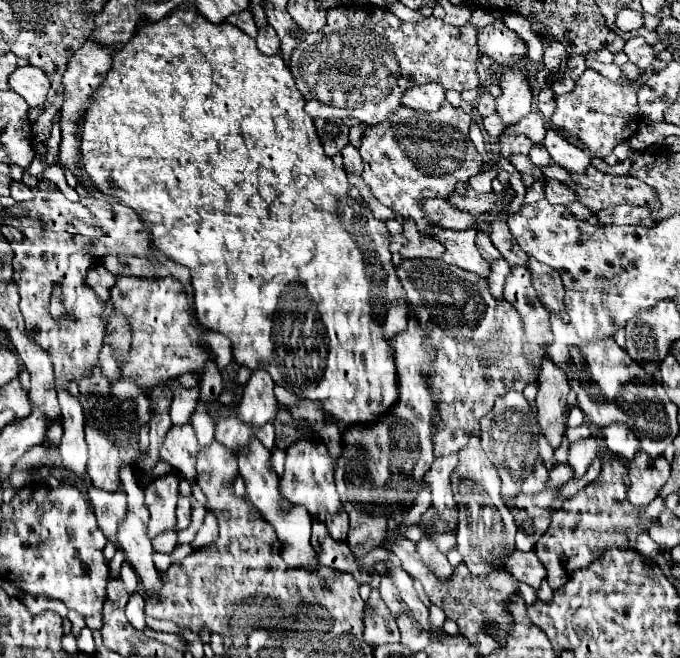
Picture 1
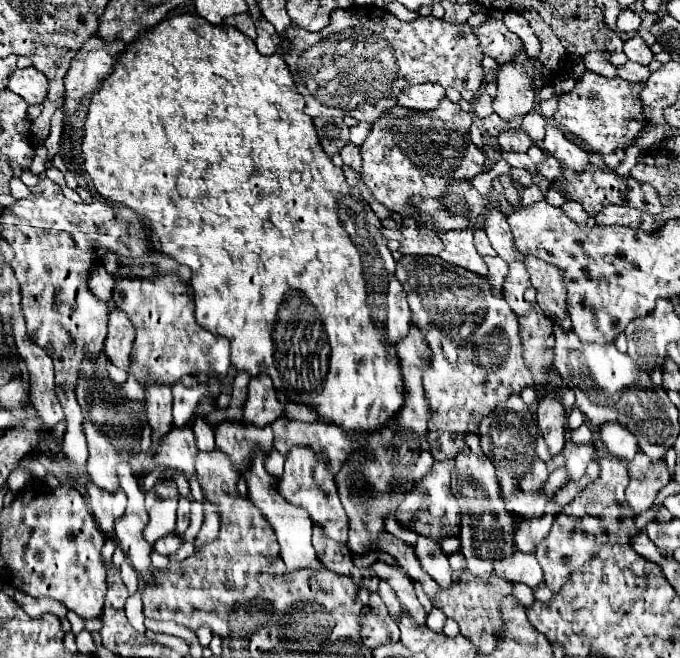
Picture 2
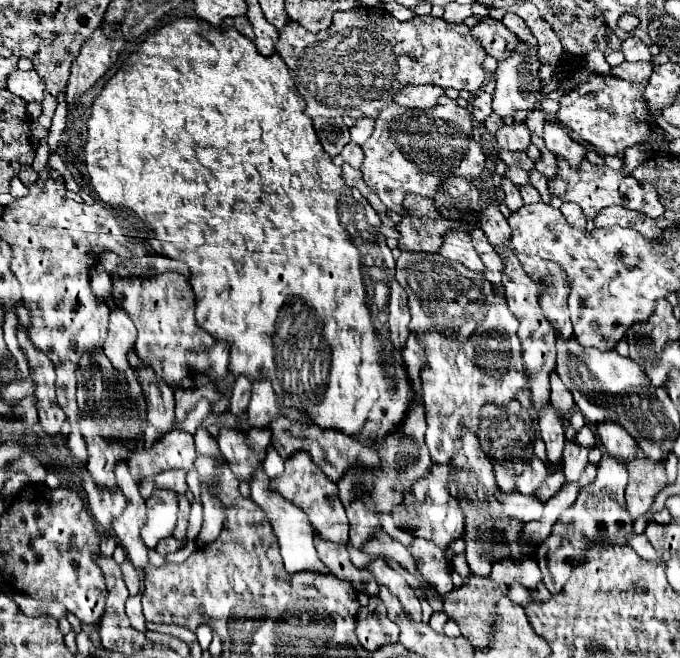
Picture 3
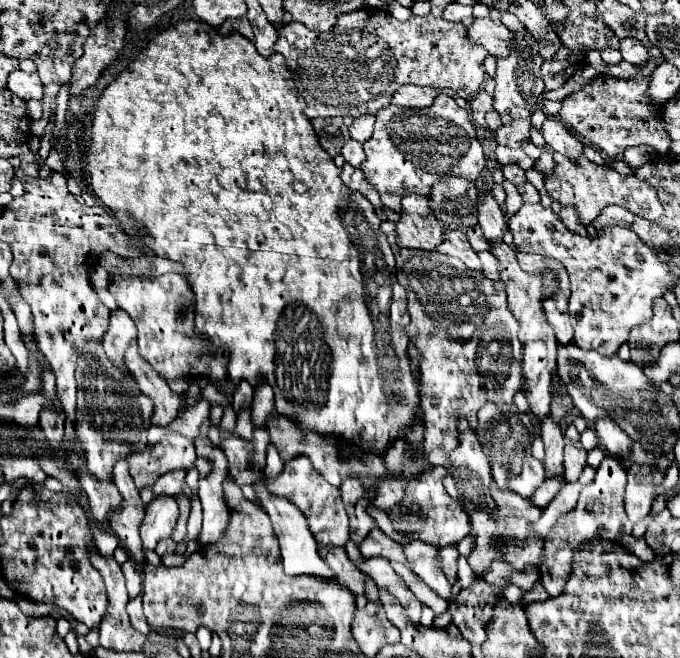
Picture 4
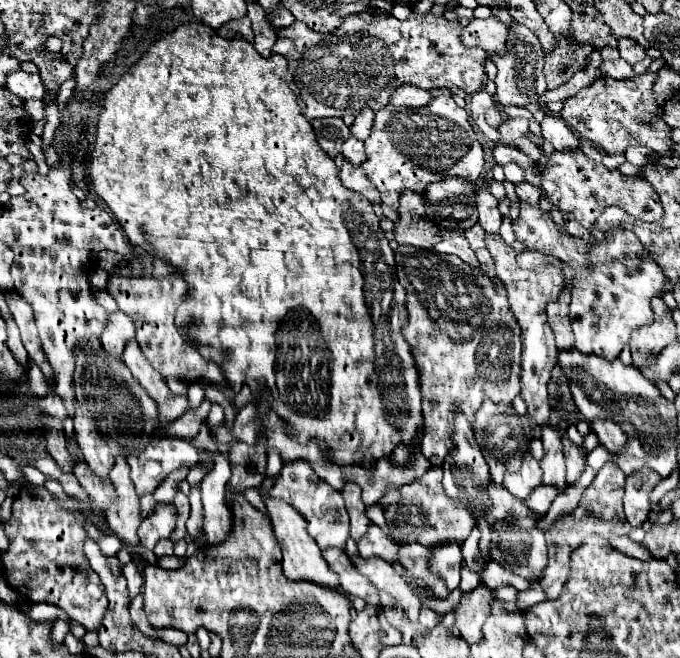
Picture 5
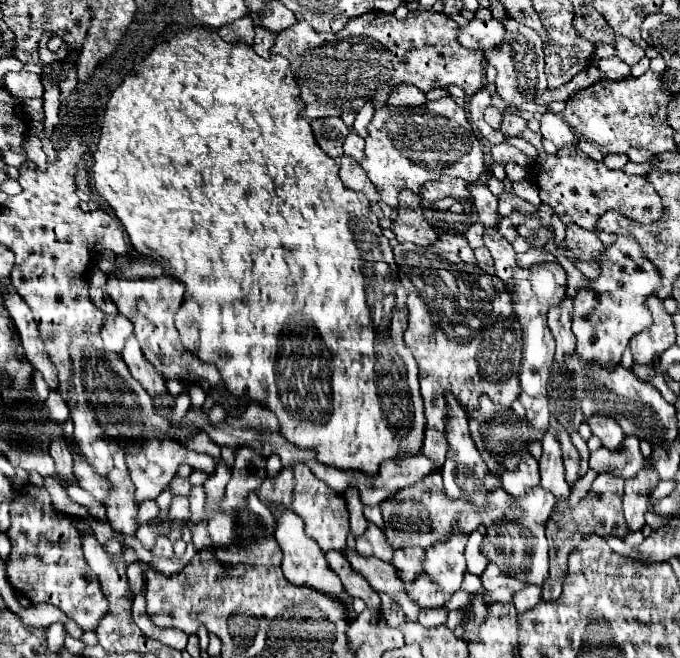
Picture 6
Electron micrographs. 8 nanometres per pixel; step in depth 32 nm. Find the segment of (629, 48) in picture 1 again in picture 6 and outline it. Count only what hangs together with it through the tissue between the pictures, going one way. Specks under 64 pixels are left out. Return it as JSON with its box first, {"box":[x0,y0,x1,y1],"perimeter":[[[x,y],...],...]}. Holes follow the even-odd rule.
{"box":[616,36,644,64],"perimeter":[[[616,36],[616,52],[618,52],[618,58],[622,58],[626,64],[636,64],[644,58],[644,50],[640,46],[636,46],[632,40],[628,38],[622,38],[622,36]]]}

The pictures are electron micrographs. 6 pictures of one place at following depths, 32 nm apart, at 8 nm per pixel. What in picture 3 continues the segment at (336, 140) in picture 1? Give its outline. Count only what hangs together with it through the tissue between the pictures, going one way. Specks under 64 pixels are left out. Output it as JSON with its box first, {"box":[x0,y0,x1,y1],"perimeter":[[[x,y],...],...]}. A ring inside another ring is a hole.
{"box":[312,118,350,156],"perimeter":[[[314,118],[312,122],[322,148],[330,156],[336,156],[350,142],[348,126],[340,118]]]}

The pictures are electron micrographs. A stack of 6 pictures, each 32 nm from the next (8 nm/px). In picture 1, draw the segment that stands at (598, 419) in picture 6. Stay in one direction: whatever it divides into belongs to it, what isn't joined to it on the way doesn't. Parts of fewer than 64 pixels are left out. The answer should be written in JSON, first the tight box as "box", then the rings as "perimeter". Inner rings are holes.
{"box":[602,424,640,460],"perimeter":[[[610,424],[608,428],[602,428],[602,436],[606,440],[608,450],[614,452],[616,456],[632,460],[636,456],[636,452],[640,450],[640,440],[626,424]]]}

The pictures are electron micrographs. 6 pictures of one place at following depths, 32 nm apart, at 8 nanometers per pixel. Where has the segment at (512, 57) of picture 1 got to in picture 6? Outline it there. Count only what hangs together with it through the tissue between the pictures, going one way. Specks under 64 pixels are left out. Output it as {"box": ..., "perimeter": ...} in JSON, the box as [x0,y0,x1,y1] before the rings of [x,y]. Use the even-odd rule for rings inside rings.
{"box":[460,18,504,50],"perimeter":[[[496,18],[490,20],[470,20],[460,28],[460,44],[464,48],[480,48],[480,50],[496,50],[504,42],[504,24]]]}

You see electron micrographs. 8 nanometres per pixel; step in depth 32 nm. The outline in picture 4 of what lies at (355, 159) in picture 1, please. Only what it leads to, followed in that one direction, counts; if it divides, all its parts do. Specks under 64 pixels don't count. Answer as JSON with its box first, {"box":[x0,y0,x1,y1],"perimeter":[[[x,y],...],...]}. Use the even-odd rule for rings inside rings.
{"box":[342,140,364,168],"perimeter":[[[348,140],[348,144],[344,144],[344,148],[342,148],[342,156],[344,156],[344,160],[350,164],[350,166],[354,166],[354,168],[360,168],[360,164],[364,162],[364,150],[362,150],[362,144],[360,142],[356,142],[356,140]]]}

